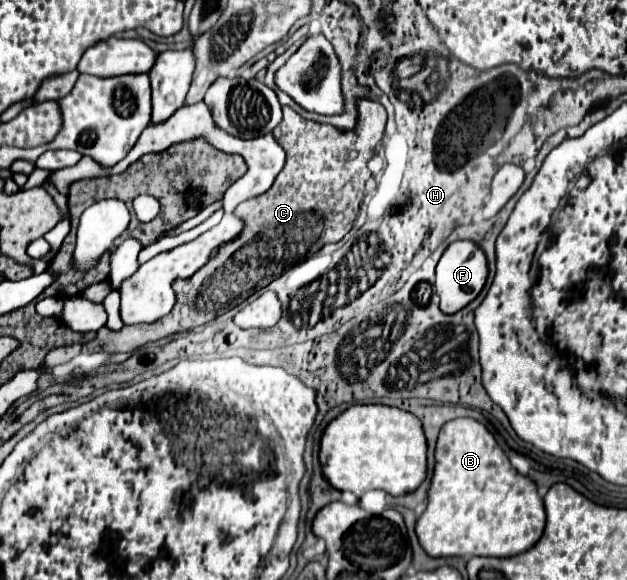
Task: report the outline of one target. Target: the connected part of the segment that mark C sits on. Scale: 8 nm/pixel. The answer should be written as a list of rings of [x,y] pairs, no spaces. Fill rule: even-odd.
[[[359,100],[357,106],[359,124],[353,132],[339,132],[329,124],[305,122],[297,112],[285,106],[283,120],[273,130],[287,154],[285,168],[265,194],[237,206],[237,216],[245,220],[245,228],[239,238],[221,246],[209,264],[203,266],[193,278],[175,282],[177,302],[167,316],[153,324],[123,326],[119,332],[101,328],[95,338],[97,348],[107,352],[133,352],[147,342],[207,324],[221,312],[241,304],[241,296],[245,302],[253,292],[257,292],[257,282],[261,290],[279,278],[289,264],[299,264],[297,260],[303,262],[325,244],[343,240],[353,228],[363,202],[365,184],[371,178],[367,162],[375,154],[387,122],[387,112],[379,102]]]

